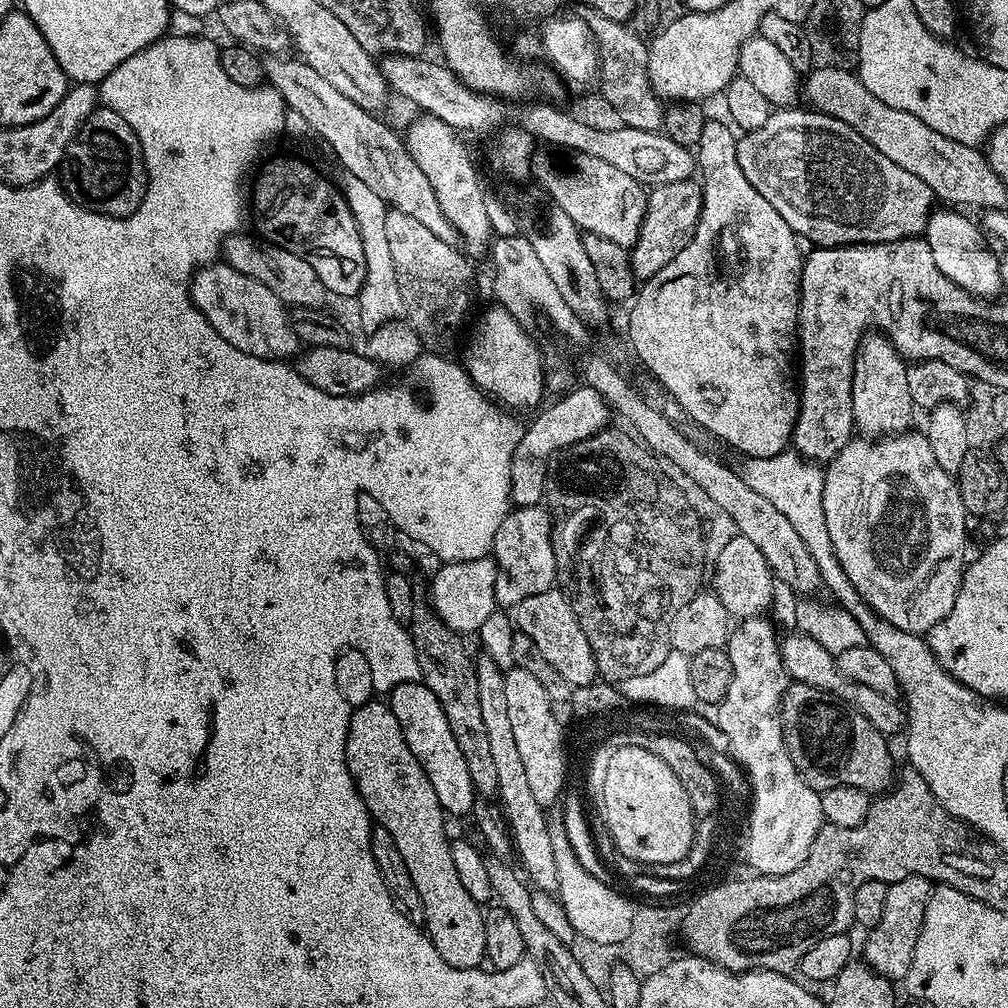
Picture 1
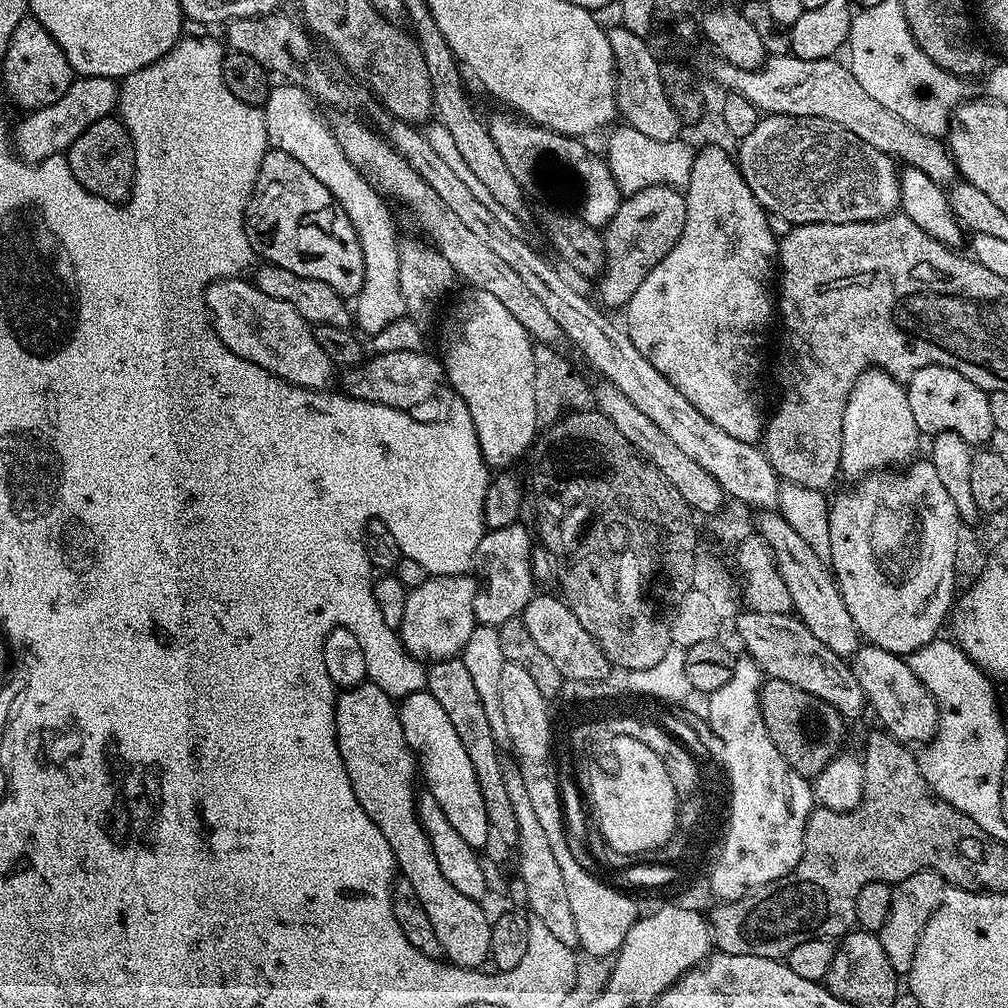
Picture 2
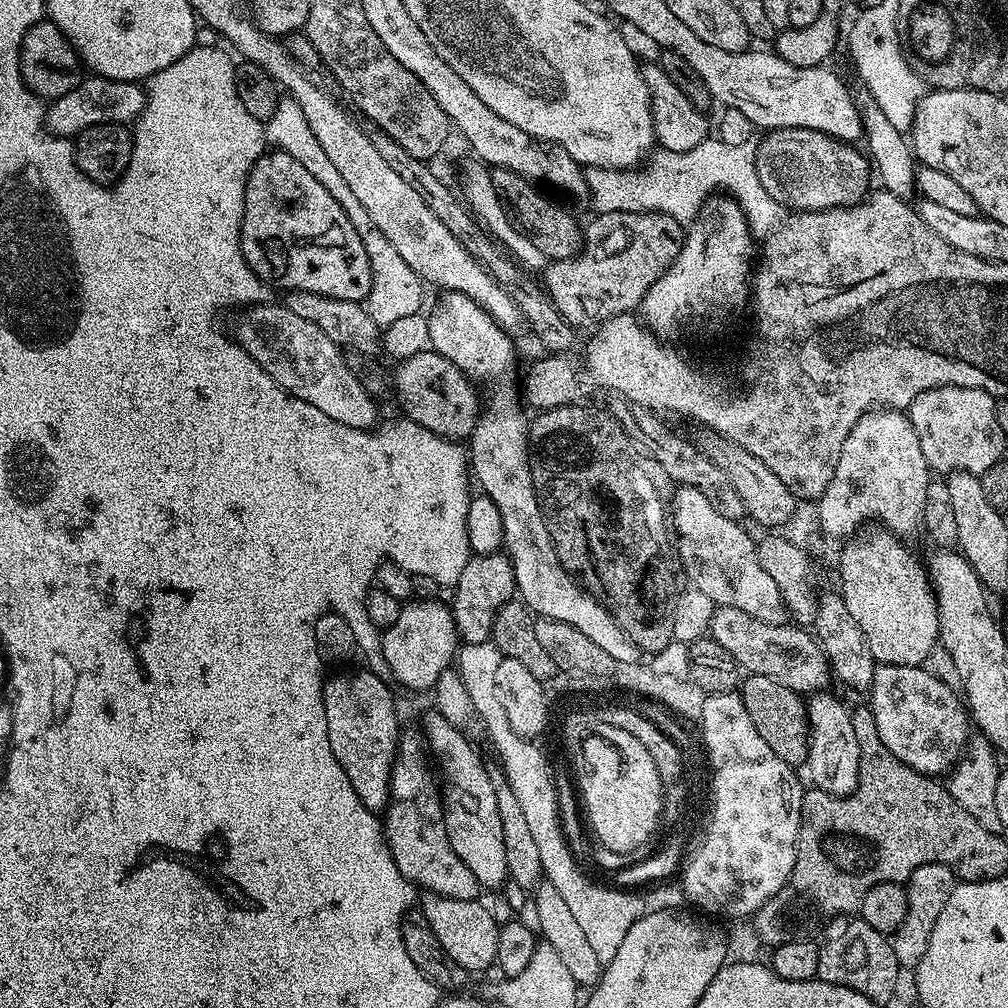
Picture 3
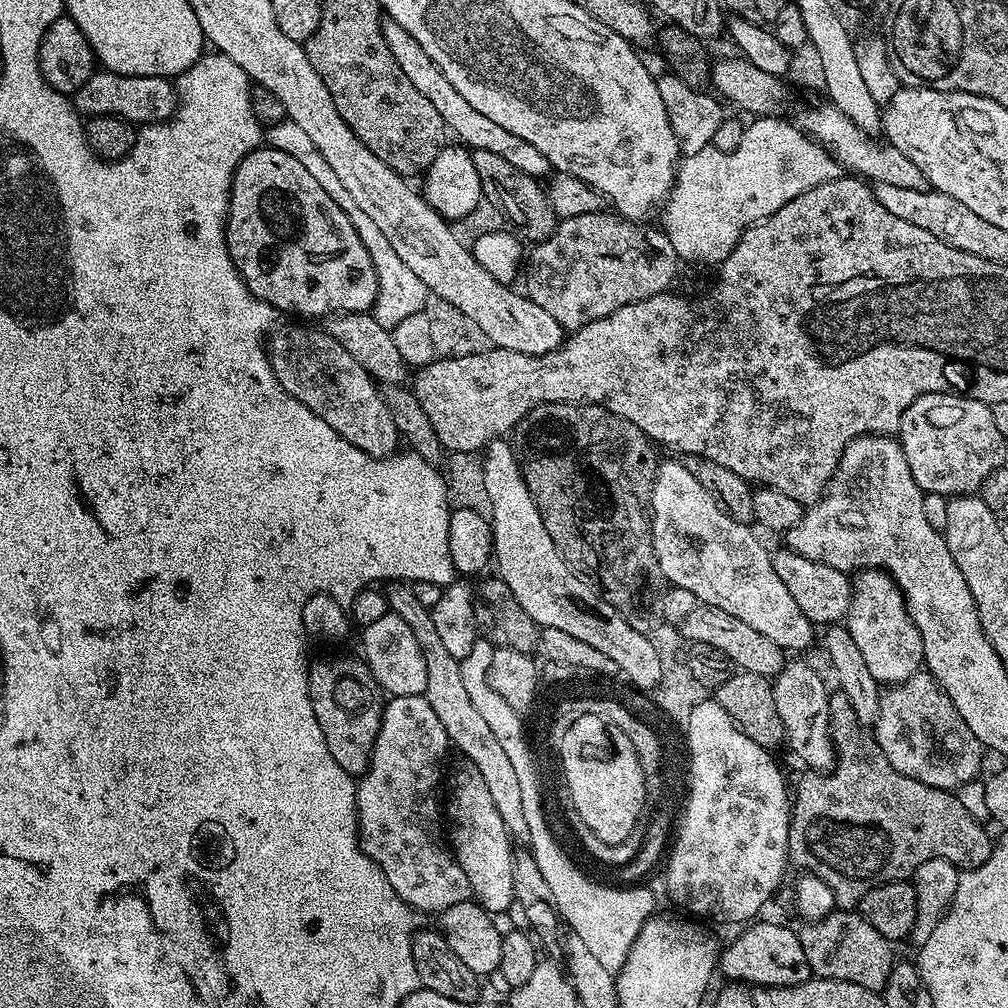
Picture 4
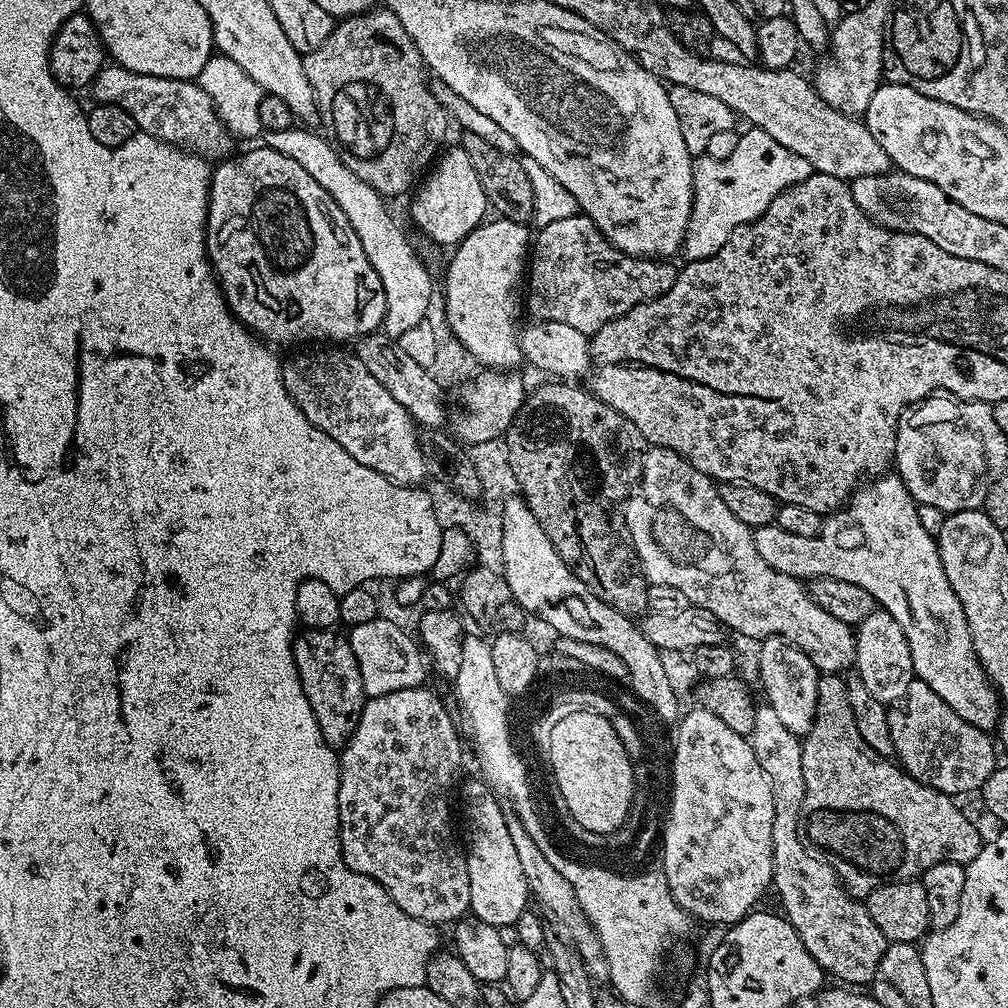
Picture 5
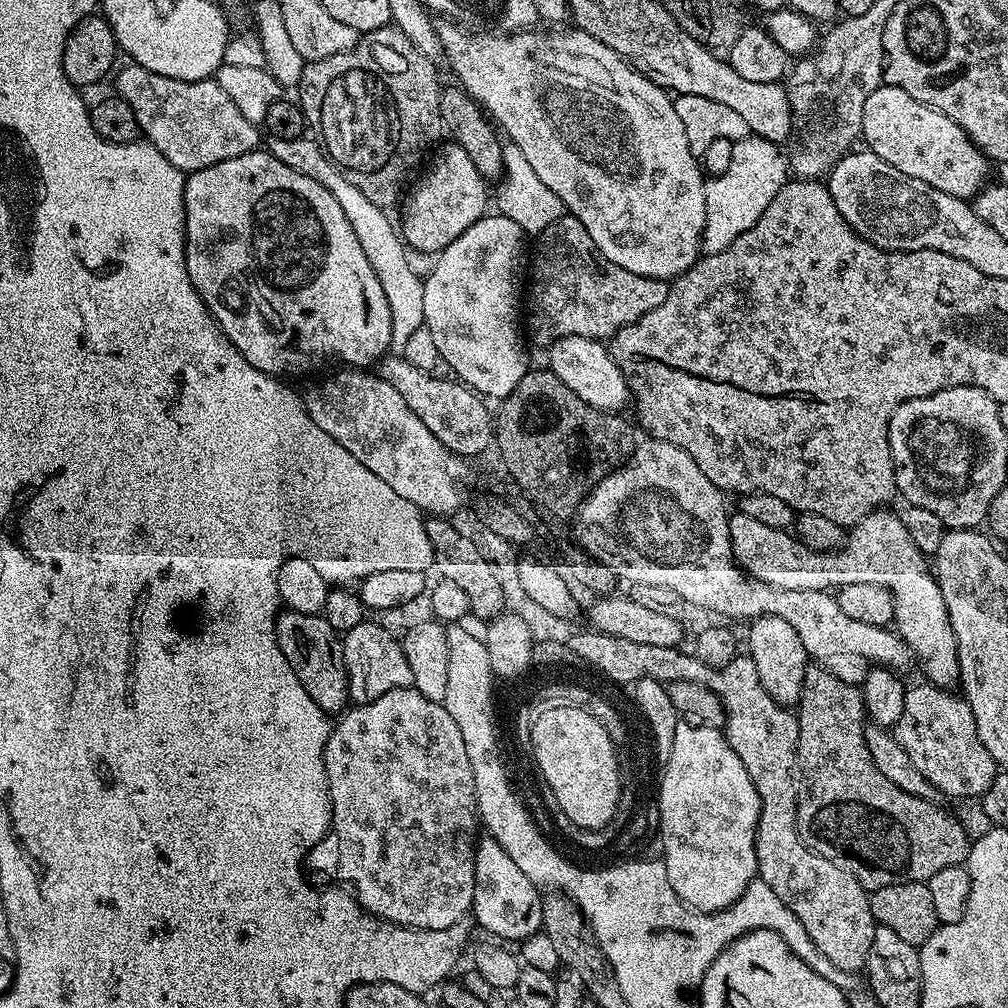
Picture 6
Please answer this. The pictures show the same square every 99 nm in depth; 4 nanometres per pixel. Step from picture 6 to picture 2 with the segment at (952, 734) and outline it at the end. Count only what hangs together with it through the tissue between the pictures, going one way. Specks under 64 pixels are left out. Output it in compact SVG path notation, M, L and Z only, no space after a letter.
M865 643L850 657L850 667L854 678L858 678L858 686L862 686L864 699L871 711L872 708L876 711L878 719L888 720L888 735L909 746L923 746L931 740L940 721L940 711L930 690L914 678L914 670L910 670L905 657Z

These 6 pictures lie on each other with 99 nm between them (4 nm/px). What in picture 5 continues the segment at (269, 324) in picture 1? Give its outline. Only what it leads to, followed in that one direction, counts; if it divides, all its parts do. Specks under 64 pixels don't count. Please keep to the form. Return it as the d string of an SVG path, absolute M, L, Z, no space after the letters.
M332 346L329 352L304 352L301 356L296 356L293 360L285 359L282 367L284 369L284 385L294 398L294 402L310 418L318 430L330 434L350 458L362 462L364 468L378 470L388 481L405 486L420 486L426 480L424 463L422 462L422 450L420 449L420 438L418 435L418 425L412 419L411 414L402 406L398 406L398 401L394 399L374 374L362 366L360 359L356 357L355 351L339 352L339 347Z

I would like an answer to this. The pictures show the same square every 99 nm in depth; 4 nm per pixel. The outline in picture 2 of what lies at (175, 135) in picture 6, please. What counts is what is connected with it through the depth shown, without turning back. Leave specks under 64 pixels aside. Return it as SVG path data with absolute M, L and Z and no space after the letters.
M81 76L73 79L70 90L45 108L38 108L27 113L28 116L20 125L14 128L14 152L25 164L41 164L43 160L50 160L67 153L68 147L77 140L94 122L109 119L117 107L118 84L115 80L98 78L97 76Z

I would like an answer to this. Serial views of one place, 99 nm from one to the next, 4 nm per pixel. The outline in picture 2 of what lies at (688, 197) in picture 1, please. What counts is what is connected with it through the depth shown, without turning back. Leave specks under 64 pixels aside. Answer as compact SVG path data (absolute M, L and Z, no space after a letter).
M670 184L646 186L621 199L618 214L603 229L604 270L599 277L599 303L605 309L623 309L634 298L634 290L642 286L646 274L670 254L674 242L686 226L686 198L679 187Z

